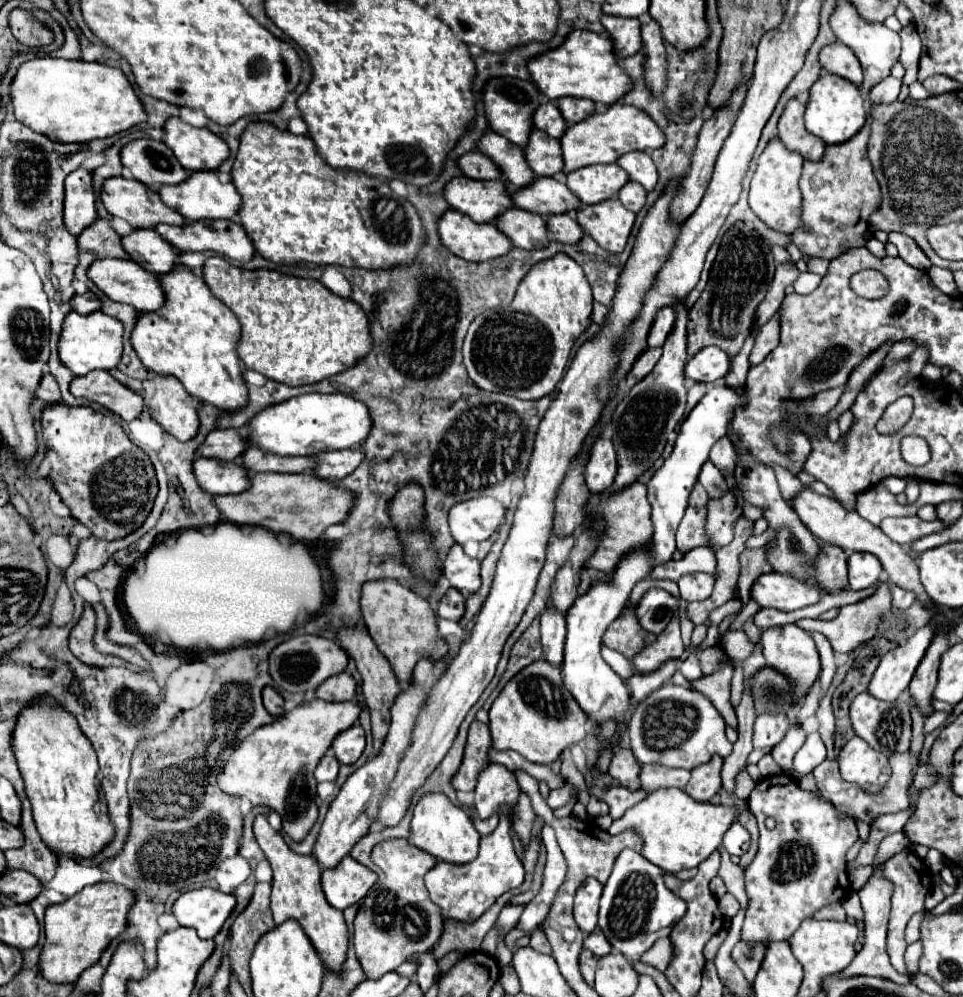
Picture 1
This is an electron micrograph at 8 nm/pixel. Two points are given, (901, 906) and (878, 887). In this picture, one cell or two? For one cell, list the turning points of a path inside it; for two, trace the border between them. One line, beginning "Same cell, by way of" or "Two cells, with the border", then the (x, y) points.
Two cells, with the border (882, 866), (883, 876), (888, 881), (891, 881), (893, 885), (891, 911), (887, 928), (887, 952), (892, 967), (898, 973), (908, 973)

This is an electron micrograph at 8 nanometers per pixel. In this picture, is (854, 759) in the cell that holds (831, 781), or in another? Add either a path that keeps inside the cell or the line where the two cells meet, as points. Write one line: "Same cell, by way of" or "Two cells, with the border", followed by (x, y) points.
Two cells, with the border (837, 761), (840, 775), (844, 781), (859, 785), (865, 792), (879, 793), (889, 781), (891, 775), (889, 756)

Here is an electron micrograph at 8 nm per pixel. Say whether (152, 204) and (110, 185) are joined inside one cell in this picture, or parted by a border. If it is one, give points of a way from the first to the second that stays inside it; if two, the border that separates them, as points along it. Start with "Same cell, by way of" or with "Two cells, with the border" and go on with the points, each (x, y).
Same cell, by way of (131, 198)

